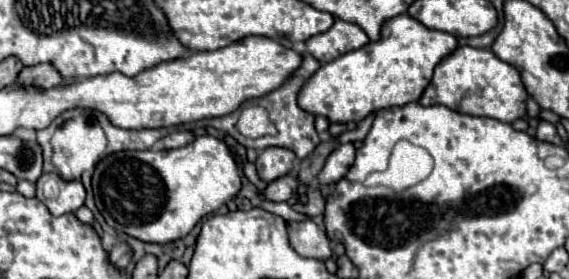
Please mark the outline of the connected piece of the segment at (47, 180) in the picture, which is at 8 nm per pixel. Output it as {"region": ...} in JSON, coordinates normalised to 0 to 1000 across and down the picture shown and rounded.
{"region":[[[77,620],[63,649],[63,706],[91,771],[134,763],[151,713],[151,677],[141,649],[112,649],[98,620]]]}

